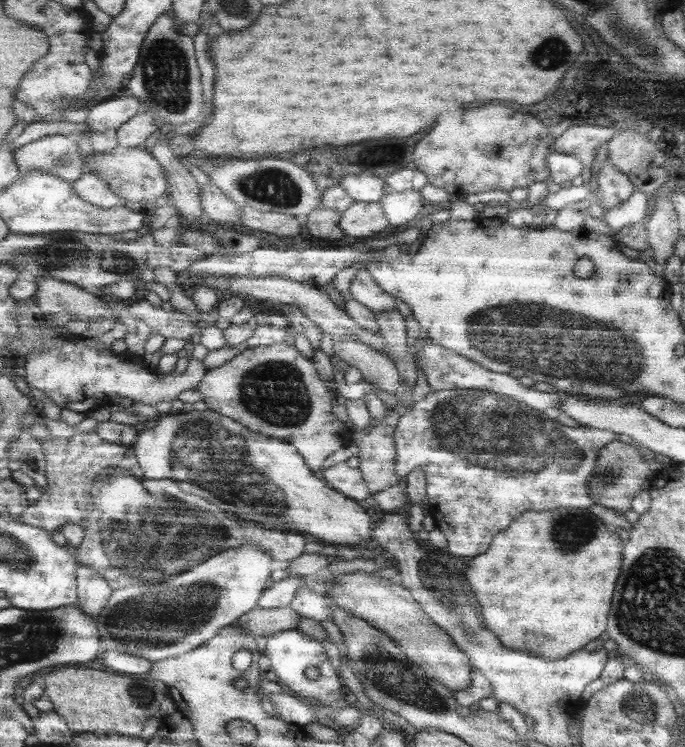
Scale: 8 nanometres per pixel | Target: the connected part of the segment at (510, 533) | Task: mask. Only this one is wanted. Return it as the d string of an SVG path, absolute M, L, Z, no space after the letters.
M587 509L527 511L516 518L510 528L493 537L486 554L472 557L465 582L474 592L486 628L500 638L504 648L558 660L582 649L606 630L610 600L622 566L620 548L622 540L618 532L606 529Z

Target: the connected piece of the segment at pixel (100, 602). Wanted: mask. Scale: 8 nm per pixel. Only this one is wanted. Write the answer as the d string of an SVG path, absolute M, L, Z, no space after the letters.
M81 565L79 568L79 604L78 606L91 613L97 619L106 605L110 603L114 588L106 577L95 570Z

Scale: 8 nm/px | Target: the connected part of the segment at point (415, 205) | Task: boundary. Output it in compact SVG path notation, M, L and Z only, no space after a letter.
M404 191L388 193L379 200L386 218L392 226L400 229L417 224L416 216L422 214L422 210L428 212L430 209L422 202L420 191Z

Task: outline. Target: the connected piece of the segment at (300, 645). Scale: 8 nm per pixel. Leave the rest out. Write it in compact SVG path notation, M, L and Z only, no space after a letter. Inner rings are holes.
M300 629L287 630L271 636L264 651L271 661L273 671L279 678L279 684L292 694L308 702L309 700L321 700L322 705L329 706L333 711L343 710L348 706L343 694L343 681L339 677L337 670L326 656L324 645L321 641ZM317 666L321 675L315 681L308 678L308 668Z

